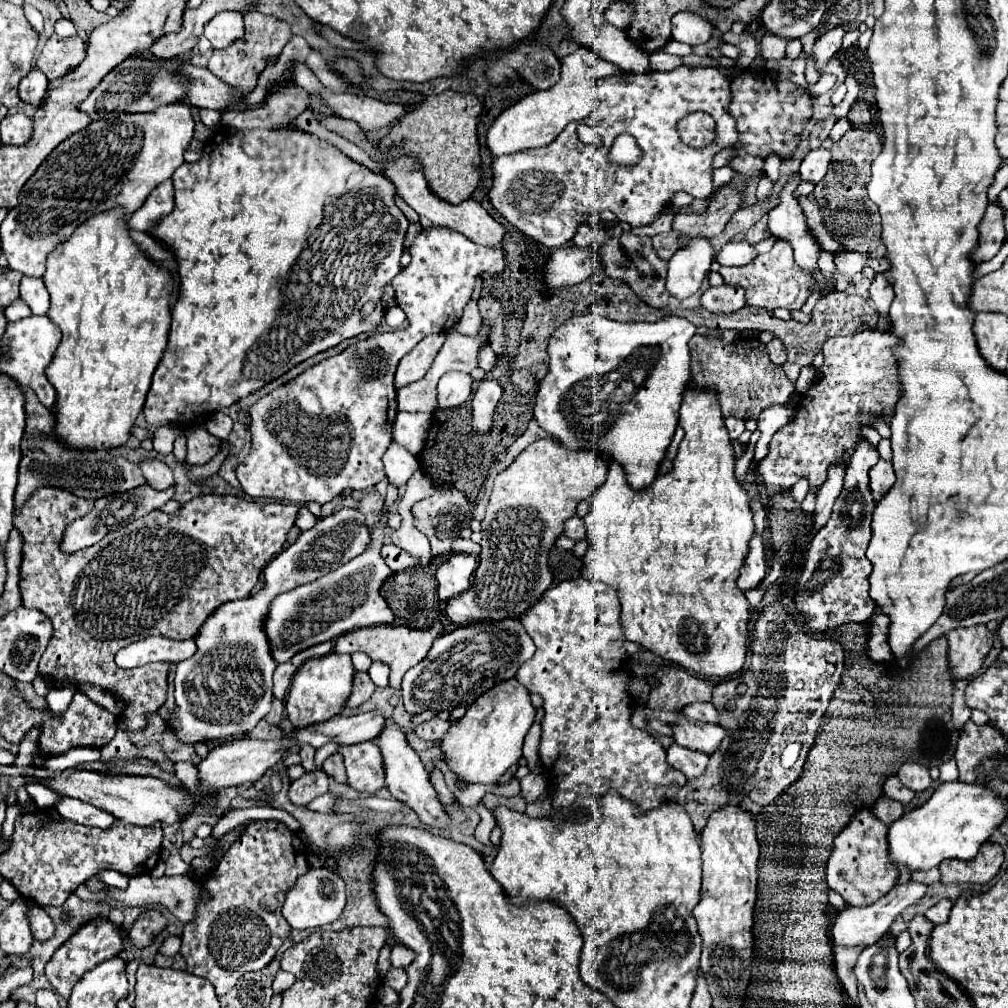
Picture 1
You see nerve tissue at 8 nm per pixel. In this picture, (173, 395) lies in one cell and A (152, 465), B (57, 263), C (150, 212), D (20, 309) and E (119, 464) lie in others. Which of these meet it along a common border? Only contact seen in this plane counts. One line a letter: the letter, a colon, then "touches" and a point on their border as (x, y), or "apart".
A: apart
B: touches (160, 359)
C: touches (172, 209)
D: apart
E: apart

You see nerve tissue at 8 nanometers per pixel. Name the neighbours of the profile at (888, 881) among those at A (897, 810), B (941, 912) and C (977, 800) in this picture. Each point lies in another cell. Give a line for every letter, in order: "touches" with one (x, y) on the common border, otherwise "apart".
A: touches (878, 817)
B: apart
C: touches (887, 850)

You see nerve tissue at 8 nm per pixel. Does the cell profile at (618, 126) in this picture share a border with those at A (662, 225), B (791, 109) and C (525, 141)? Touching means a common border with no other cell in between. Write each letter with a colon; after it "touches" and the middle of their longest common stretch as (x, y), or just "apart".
A: touches (652, 221)
B: touches (732, 114)
C: touches (568, 123)

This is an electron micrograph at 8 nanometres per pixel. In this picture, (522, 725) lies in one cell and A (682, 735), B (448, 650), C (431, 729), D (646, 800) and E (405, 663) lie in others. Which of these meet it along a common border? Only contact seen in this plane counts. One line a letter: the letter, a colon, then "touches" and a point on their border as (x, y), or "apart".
A: apart
B: touches (490, 689)
C: touches (446, 730)
D: touches (523, 685)
E: apart

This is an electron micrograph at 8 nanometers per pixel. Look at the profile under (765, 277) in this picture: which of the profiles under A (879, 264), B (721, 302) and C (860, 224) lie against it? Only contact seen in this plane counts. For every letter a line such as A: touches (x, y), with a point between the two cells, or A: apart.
A: apart
B: touches (736, 285)
C: apart

